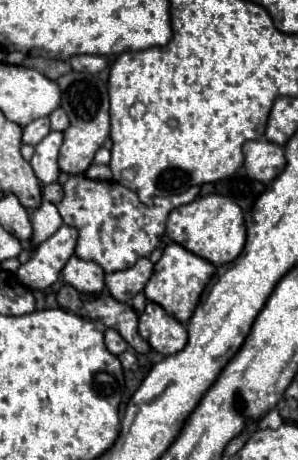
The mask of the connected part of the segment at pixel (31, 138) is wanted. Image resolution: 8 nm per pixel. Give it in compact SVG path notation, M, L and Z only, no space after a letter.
M41 117L31 121L27 127L23 127L23 143L27 145L37 145L43 137L47 137L51 133L49 127L49 117Z

